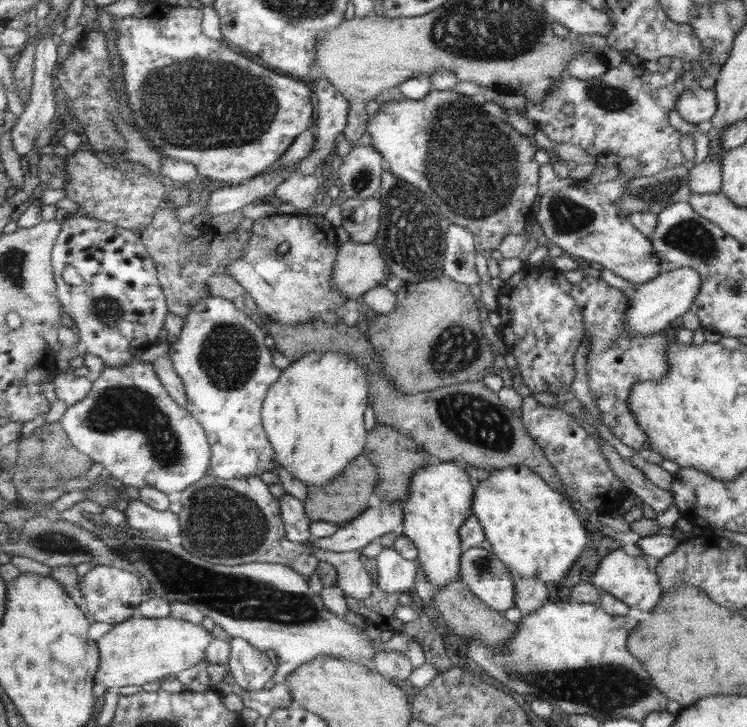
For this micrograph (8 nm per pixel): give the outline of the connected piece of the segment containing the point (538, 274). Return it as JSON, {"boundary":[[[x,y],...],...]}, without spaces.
{"boundary":[[[525,261],[521,272],[503,282],[497,294],[497,309],[501,318],[501,339],[507,352],[517,361],[520,376],[531,393],[563,392],[575,382],[575,354],[586,335],[585,316],[577,307],[572,295],[573,284],[568,282],[562,271],[542,264],[530,264]]]}

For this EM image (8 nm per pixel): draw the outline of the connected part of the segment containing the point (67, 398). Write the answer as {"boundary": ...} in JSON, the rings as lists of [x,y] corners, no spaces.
{"boundary":[[[59,371],[54,379],[55,393],[68,406],[73,406],[85,400],[93,390],[93,377],[91,375],[75,376],[71,371]]]}

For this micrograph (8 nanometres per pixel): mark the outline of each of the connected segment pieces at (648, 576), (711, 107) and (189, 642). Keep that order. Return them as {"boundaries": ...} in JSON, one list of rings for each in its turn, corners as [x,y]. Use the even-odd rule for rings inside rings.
{"boundaries":[[[[615,549],[603,557],[591,582],[632,608],[643,610],[648,616],[658,606],[663,595],[660,577],[653,569],[653,561],[645,556],[629,556],[623,549]]],[[[694,87],[687,93],[679,94],[676,110],[689,123],[699,124],[709,120],[716,111],[717,101],[712,90]]],[[[169,615],[167,618],[145,618],[133,616],[116,624],[97,641],[101,658],[95,683],[103,684],[108,690],[121,686],[161,682],[169,674],[179,674],[183,670],[195,668],[207,656],[209,644],[215,634],[201,623],[193,623]]]]}

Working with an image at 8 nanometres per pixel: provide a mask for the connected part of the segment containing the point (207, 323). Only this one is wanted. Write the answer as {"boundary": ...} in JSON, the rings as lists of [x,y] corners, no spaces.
{"boundary":[[[211,296],[203,298],[193,312],[184,319],[182,330],[169,353],[177,374],[186,386],[186,407],[201,421],[212,444],[212,466],[208,475],[229,480],[243,480],[249,476],[260,476],[268,470],[276,472],[276,453],[264,430],[262,411],[264,402],[273,384],[281,378],[283,369],[273,364],[273,348],[267,346],[268,332],[262,324],[253,322],[247,313],[240,310],[231,300]]]}

